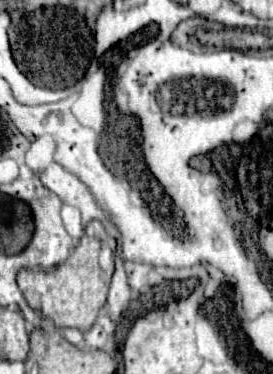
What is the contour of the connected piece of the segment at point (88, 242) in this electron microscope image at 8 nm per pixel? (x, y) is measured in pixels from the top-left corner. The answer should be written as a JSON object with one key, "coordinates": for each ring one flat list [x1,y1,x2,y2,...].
{"coordinates":[[93,220,85,228,79,246,63,264,59,264,49,272,37,274,35,280,41,300,41,314,45,318,51,318,57,328,77,328,83,332,89,330,107,298,109,278,113,274,113,252,115,252,115,238,111,238,105,232,101,222]]}

